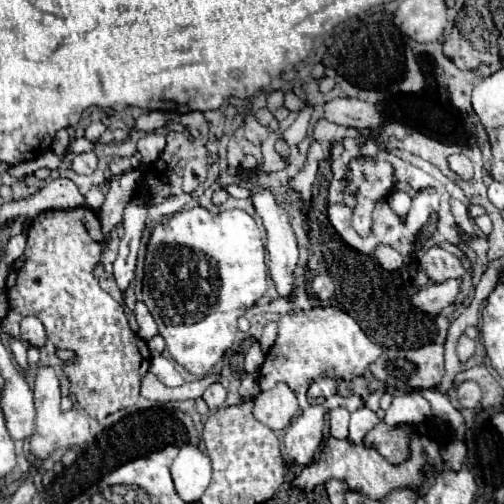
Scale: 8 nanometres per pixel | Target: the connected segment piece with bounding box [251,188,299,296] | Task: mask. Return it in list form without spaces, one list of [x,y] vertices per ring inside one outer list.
[[[261,188],[257,190],[253,196],[253,206],[255,206],[255,212],[261,216],[263,224],[265,224],[265,230],[267,230],[267,252],[269,252],[269,272],[271,272],[271,278],[275,282],[275,288],[281,296],[289,296],[291,290],[293,290],[293,270],[297,266],[297,260],[299,260],[299,252],[297,252],[297,242],[295,242],[295,232],[291,228],[291,222],[289,222],[289,214],[285,212],[283,204],[277,202],[275,194],[269,190],[269,188]]]

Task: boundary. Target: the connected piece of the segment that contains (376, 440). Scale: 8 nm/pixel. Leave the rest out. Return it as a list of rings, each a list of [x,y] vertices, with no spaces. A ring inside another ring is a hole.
[[[387,424],[375,426],[371,432],[367,432],[365,444],[377,448],[393,464],[399,464],[405,458],[409,458],[407,436],[397,426],[387,426]]]

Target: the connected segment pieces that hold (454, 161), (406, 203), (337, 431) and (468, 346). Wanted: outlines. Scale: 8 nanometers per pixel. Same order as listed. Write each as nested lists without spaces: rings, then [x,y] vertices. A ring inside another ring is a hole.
[[[453,154],[449,158],[449,166],[451,170],[455,170],[463,180],[471,180],[473,178],[473,164],[463,156],[463,154]]]
[[[397,188],[391,190],[391,194],[387,196],[387,202],[399,216],[405,216],[409,212],[409,206],[411,206],[411,198],[405,192],[397,190]]]
[[[345,408],[331,410],[331,434],[335,438],[347,436],[347,424],[349,424],[349,412]]]
[[[465,334],[461,336],[459,344],[457,344],[457,354],[461,358],[461,362],[467,362],[473,354],[475,354],[475,340],[469,340]]]

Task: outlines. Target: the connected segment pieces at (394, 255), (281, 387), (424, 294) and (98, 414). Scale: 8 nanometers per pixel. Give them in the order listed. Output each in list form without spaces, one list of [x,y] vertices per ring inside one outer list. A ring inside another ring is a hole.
[[[379,246],[373,256],[375,256],[375,260],[377,260],[385,270],[405,270],[405,268],[407,268],[405,258],[403,258],[399,252],[395,252],[393,248],[389,248],[389,246]]]
[[[277,384],[273,390],[261,392],[255,398],[253,416],[271,430],[283,430],[289,426],[297,410],[299,404],[295,394],[285,384]]]
[[[453,278],[453,280],[441,282],[441,284],[431,284],[431,286],[423,288],[423,290],[419,290],[417,294],[413,294],[413,296],[411,296],[411,302],[413,302],[419,310],[435,316],[435,314],[439,314],[445,306],[455,304],[457,294],[461,292],[461,284],[463,284],[463,278]]]
[[[87,208],[75,210],[49,210],[41,212],[29,226],[27,232],[27,248],[25,254],[11,264],[11,274],[7,278],[7,298],[9,298],[9,312],[7,318],[1,322],[3,330],[17,338],[19,336],[19,322],[25,316],[37,316],[45,330],[47,338],[55,344],[55,348],[71,348],[77,352],[77,366],[65,366],[65,374],[71,380],[71,394],[79,402],[79,406],[93,418],[105,418],[111,412],[121,408],[133,406],[139,398],[139,384],[145,372],[149,370],[149,348],[141,338],[129,328],[125,312],[121,304],[107,292],[99,288],[97,278],[93,276],[93,268],[97,266],[103,254],[105,238],[101,234],[101,224],[95,212]]]

